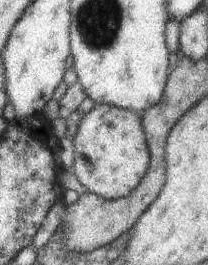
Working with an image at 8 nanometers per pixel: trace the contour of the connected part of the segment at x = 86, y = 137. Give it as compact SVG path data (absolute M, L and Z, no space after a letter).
M96 104L87 114L82 115L72 139L75 163L71 172L89 193L97 194L105 200L125 199L139 186L151 162L141 121L142 117L135 112L109 104Z

